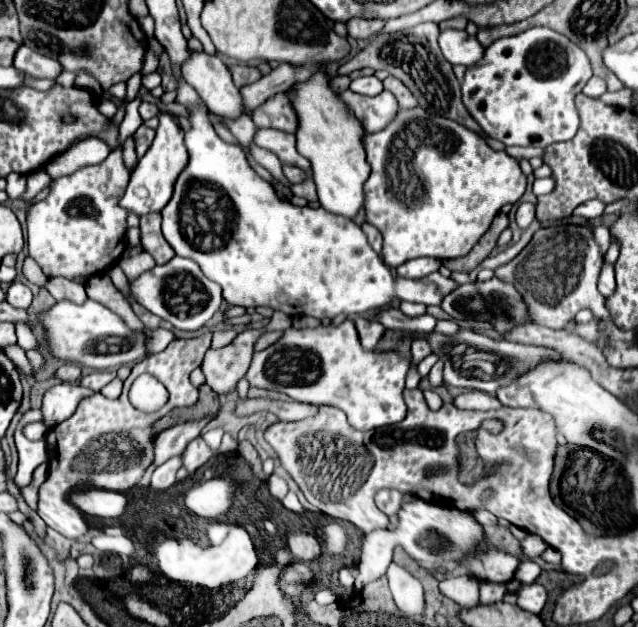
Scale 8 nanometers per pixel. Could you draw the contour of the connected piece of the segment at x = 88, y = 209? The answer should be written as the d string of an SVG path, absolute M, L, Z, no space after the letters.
M142 96L128 102L125 117L119 126L118 150L110 152L100 164L82 166L68 176L52 180L50 194L42 202L30 206L26 216L28 250L46 276L76 280L102 274L118 264L122 252L126 250L126 246L120 244L126 238L128 210L120 208L118 202L128 186L130 170L124 166L122 146L143 123L138 111L140 104Z

